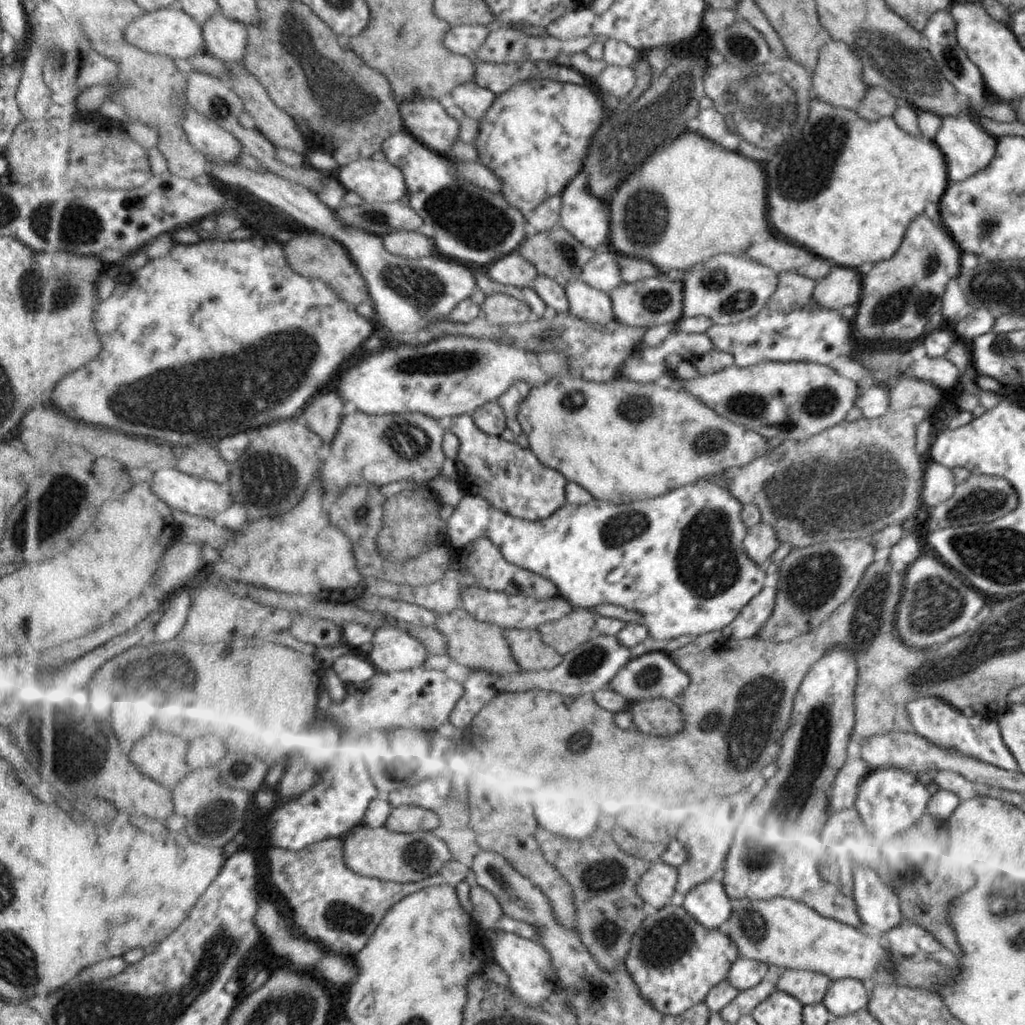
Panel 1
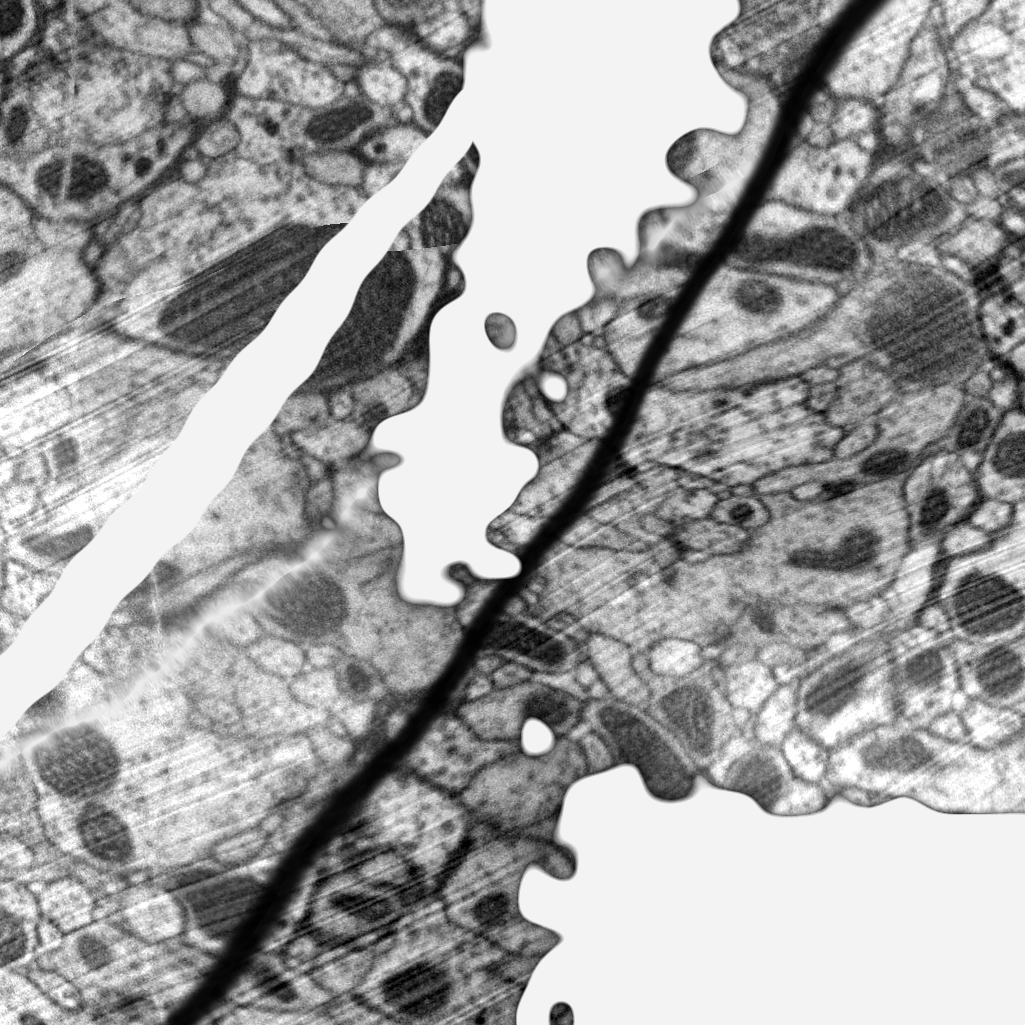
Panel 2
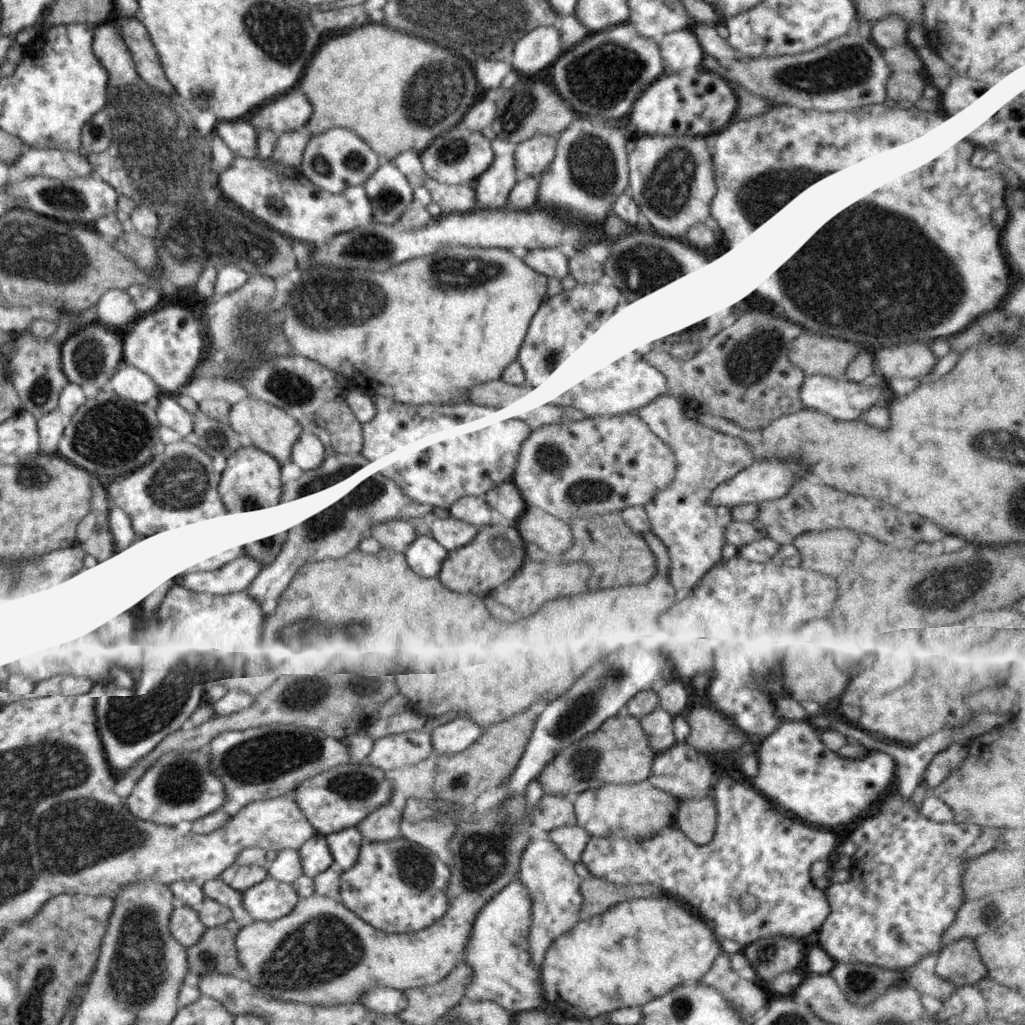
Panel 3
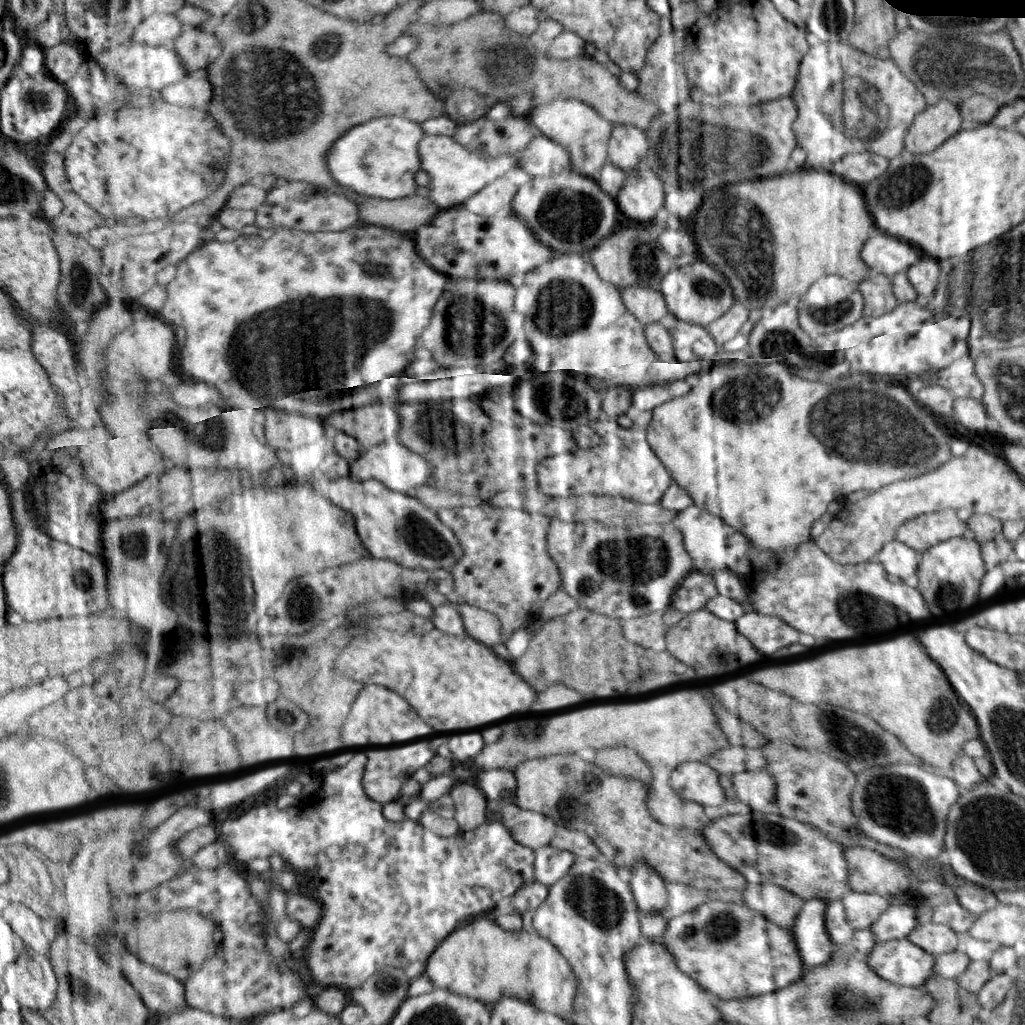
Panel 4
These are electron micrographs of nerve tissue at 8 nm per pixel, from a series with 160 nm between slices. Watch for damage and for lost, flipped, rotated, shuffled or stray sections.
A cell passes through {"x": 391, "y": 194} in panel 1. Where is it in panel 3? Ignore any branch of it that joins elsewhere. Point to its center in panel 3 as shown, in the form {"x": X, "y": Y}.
{"x": 678, "y": 52}

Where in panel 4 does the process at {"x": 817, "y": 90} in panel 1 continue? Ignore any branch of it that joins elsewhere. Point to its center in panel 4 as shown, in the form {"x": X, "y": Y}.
{"x": 930, "y": 129}

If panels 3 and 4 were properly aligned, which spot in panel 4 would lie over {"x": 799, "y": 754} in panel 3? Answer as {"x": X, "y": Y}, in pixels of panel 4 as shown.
{"x": 347, "y": 789}

